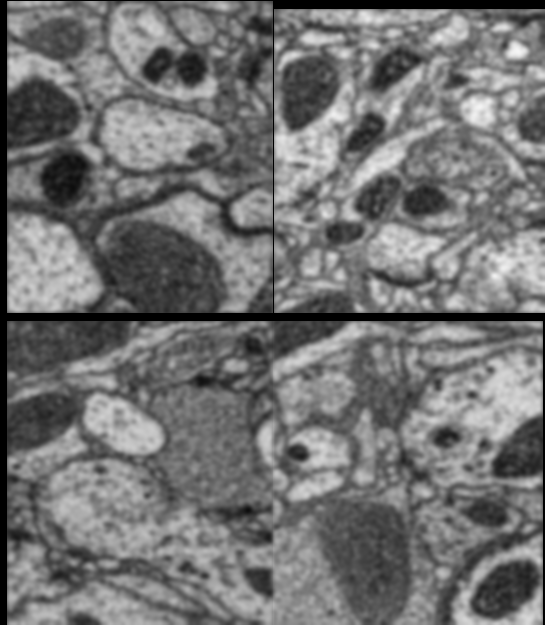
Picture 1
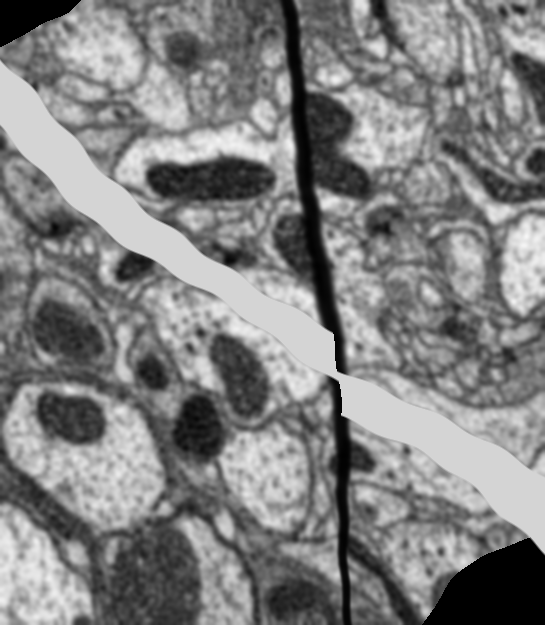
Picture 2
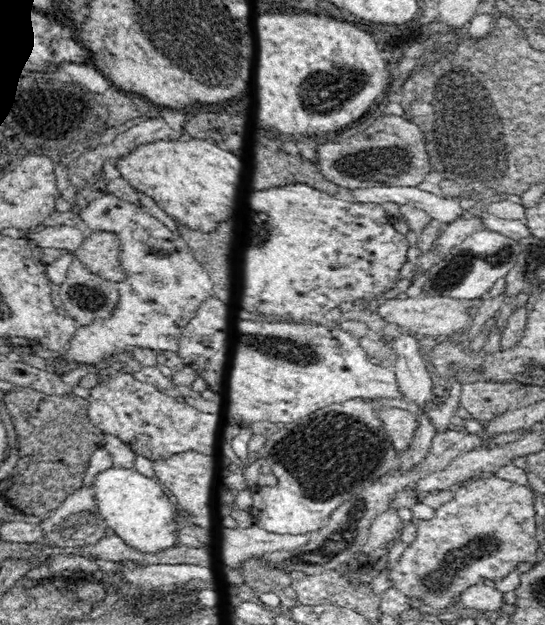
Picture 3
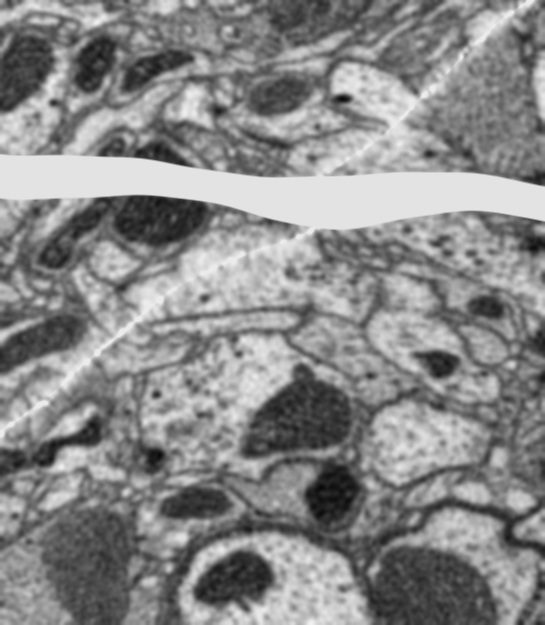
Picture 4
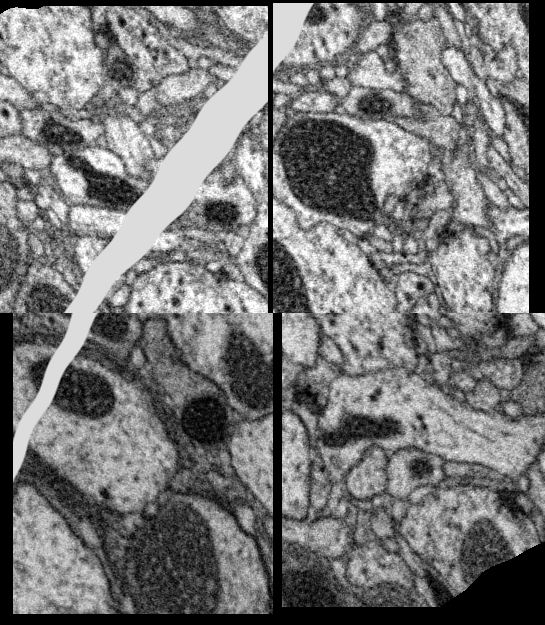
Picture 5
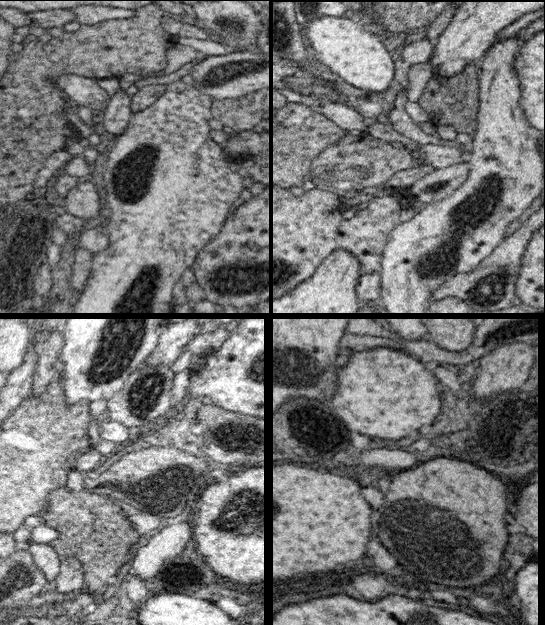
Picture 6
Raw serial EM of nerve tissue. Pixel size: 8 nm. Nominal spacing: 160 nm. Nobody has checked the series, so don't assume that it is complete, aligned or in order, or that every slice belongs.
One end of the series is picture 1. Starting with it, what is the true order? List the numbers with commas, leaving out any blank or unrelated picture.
1, 4, 3, 5, 2, 6

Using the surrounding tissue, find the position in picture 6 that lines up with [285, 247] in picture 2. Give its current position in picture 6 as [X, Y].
[221, 295]

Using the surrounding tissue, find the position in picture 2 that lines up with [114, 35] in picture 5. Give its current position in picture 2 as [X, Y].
[163, 16]

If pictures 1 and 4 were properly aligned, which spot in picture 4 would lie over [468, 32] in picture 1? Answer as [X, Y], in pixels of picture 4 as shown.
[184, 11]

